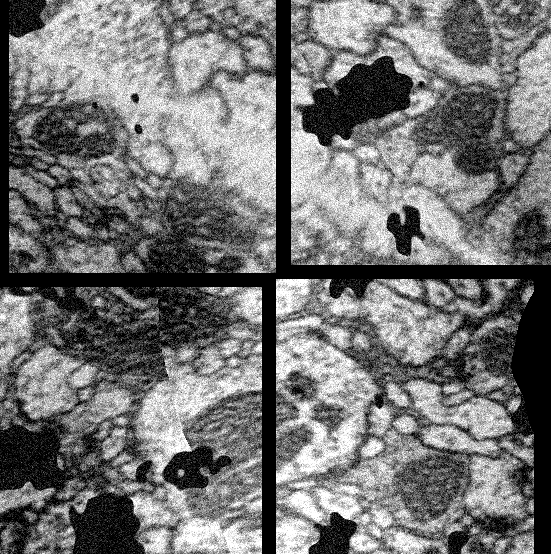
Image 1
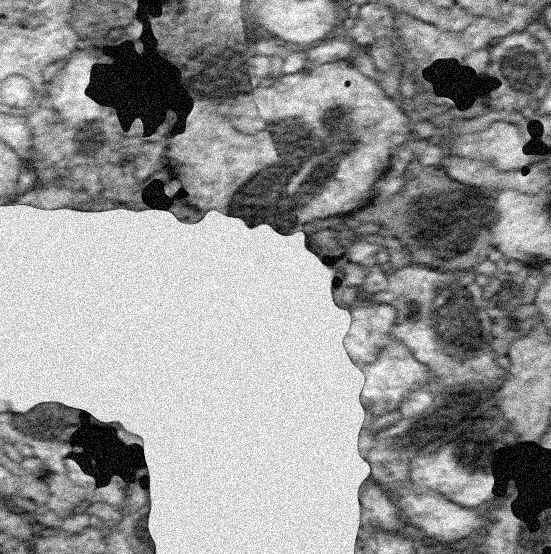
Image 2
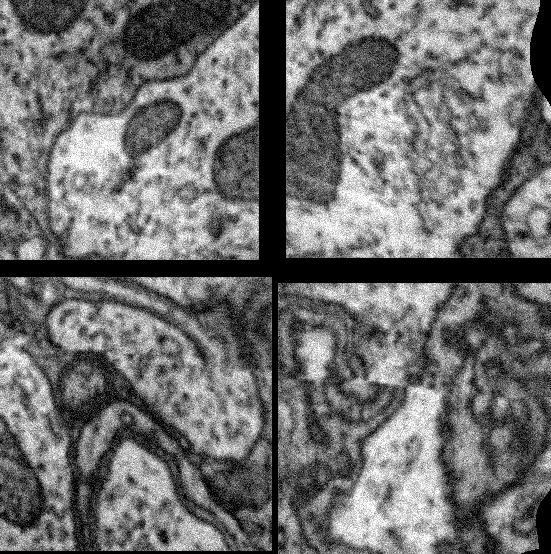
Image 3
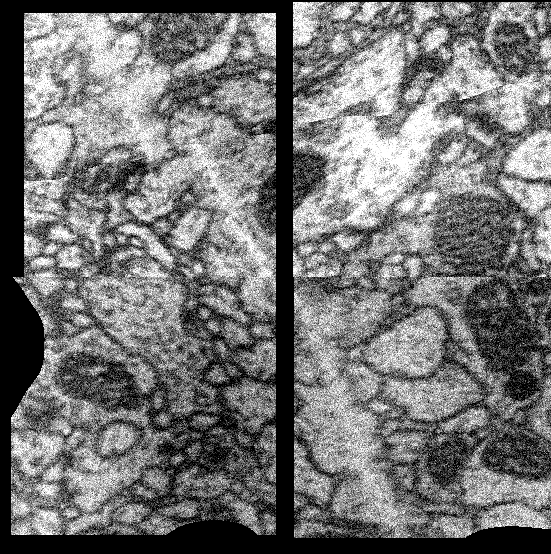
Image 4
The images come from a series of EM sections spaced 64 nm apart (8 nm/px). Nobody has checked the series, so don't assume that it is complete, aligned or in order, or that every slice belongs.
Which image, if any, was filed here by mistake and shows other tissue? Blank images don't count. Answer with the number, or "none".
3

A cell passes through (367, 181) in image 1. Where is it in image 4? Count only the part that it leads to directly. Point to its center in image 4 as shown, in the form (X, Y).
(406, 446)

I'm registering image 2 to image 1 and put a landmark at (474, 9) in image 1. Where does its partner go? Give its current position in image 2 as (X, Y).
(465, 296)

